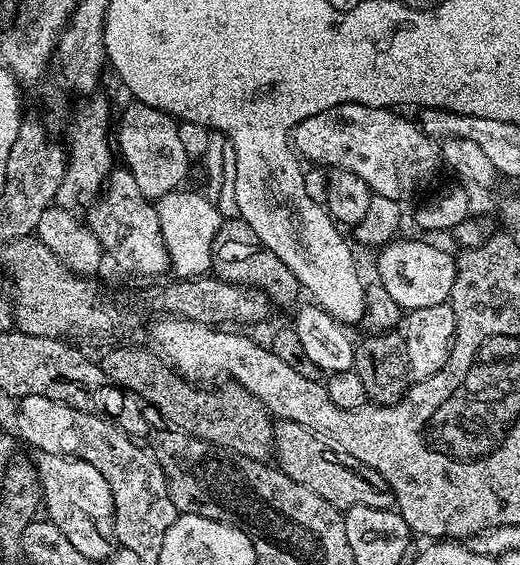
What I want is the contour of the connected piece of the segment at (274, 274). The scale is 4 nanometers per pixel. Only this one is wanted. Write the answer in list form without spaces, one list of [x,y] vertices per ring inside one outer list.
[[[239,217],[232,218],[222,222],[213,242],[212,274],[228,283],[263,289],[274,304],[292,308],[298,302],[296,299],[303,295],[303,288],[295,273],[291,273],[291,269],[287,269],[287,265],[283,265],[283,261],[279,261],[279,257],[275,257],[275,253],[271,253],[271,249],[267,249],[259,237],[255,237],[255,229],[251,229],[251,225]]]

